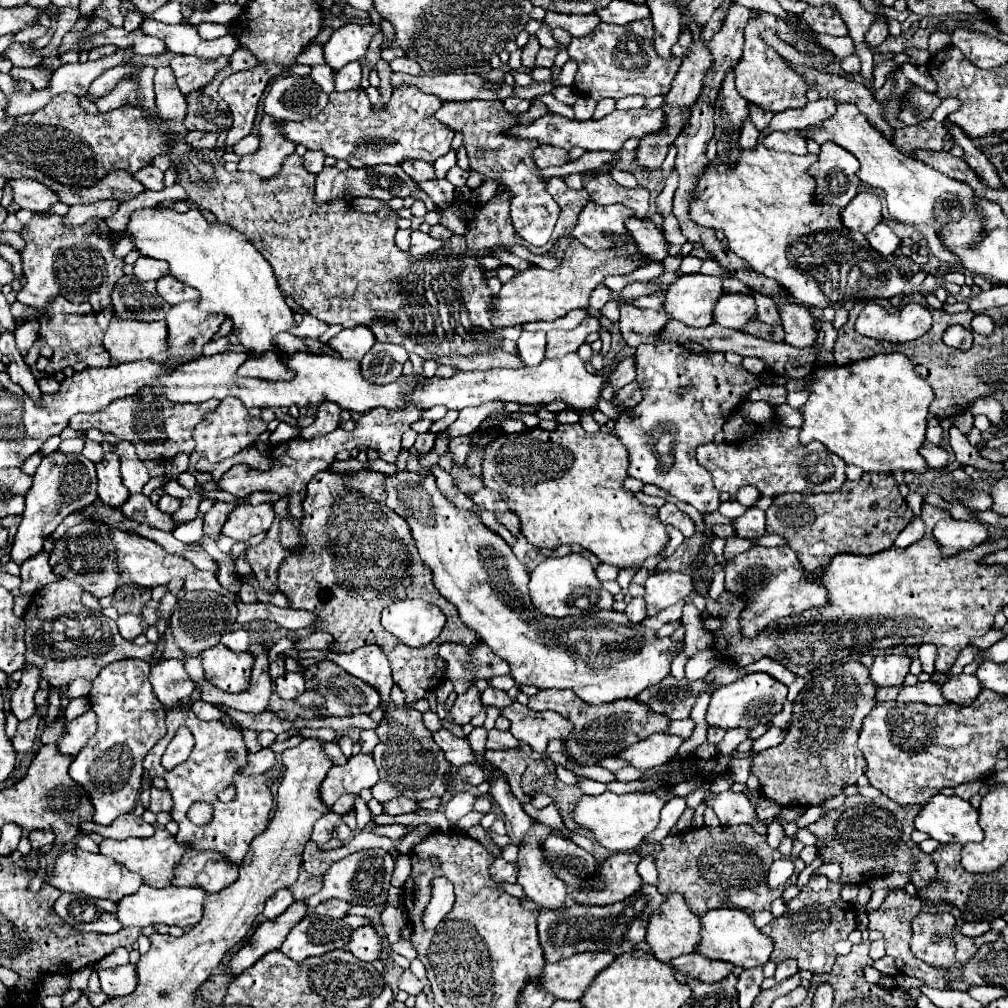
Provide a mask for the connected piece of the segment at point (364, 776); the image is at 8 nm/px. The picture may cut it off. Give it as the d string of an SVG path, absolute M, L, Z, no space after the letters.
M357 754L351 756L343 766L331 766L325 780L319 786L321 802L331 808L343 794L359 794L363 788L373 788L379 780L373 756Z

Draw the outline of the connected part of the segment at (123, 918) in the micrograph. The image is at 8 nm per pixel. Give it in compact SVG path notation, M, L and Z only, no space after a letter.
M141 886L135 894L123 898L117 902L117 920L121 928L131 928L131 926L149 926L149 924L169 924L169 926L183 926L183 928L193 928L195 924L201 922L203 916L203 900L205 892L199 892L199 888L175 888L175 886L165 886L165 888L151 888L151 886Z

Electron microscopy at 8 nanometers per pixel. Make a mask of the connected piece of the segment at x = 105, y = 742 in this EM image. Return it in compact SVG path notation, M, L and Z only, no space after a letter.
M119 660L107 664L93 680L93 688L87 696L91 710L97 714L97 732L73 760L69 774L87 790L93 802L93 822L101 826L113 824L113 820L137 806L145 776L143 760L167 732L165 710L151 692L149 670L151 664L145 660Z

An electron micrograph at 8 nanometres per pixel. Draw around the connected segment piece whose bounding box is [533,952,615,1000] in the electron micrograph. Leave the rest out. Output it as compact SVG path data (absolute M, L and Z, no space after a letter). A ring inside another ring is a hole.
M585 952L555 964L545 964L543 972L535 976L533 982L555 998L579 1000L595 976L613 960L615 958L607 952Z

